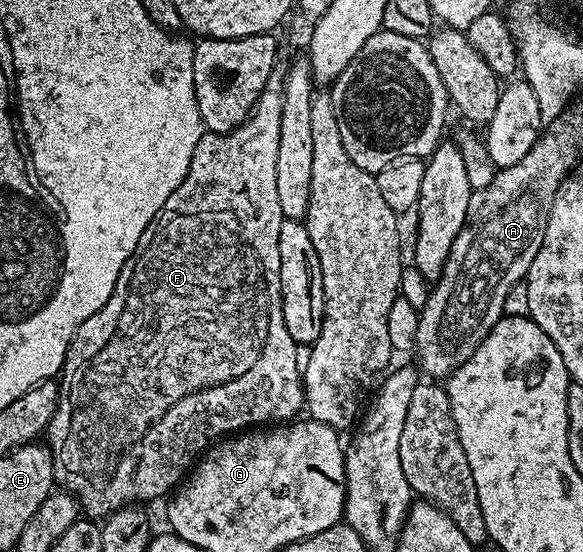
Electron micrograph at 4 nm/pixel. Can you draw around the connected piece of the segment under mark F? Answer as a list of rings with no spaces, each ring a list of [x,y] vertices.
[[[276,63],[267,80],[267,88],[257,99],[246,121],[228,133],[204,132],[197,147],[193,147],[193,159],[185,179],[175,188],[173,195],[165,199],[161,211],[152,219],[149,227],[145,227],[133,256],[121,267],[109,299],[98,311],[89,315],[81,327],[77,327],[69,343],[61,376],[57,381],[59,402],[53,411],[53,419],[47,425],[45,444],[51,453],[56,486],[74,495],[80,510],[88,518],[102,519],[123,505],[148,503],[154,497],[166,498],[184,480],[185,474],[196,464],[197,458],[212,444],[213,439],[238,434],[248,427],[263,427],[266,421],[274,417],[279,423],[290,422],[298,418],[304,408],[301,353],[289,335],[289,327],[285,327],[281,295],[279,244],[281,223],[285,218],[281,202],[277,199],[277,147],[281,144],[281,107],[283,81],[286,77],[287,65]]]

